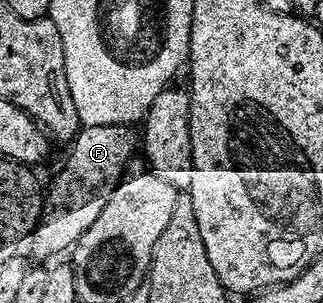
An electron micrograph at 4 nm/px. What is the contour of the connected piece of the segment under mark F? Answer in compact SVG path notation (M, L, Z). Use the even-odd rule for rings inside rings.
M120 123L119 125L91 125L90 127L82 127L77 132L77 136L72 139L71 146L68 148L68 150L70 149L69 156L66 157L61 172L54 177L49 191L47 187L44 192L41 217L38 219L31 236L34 255L32 258L34 260L36 260L35 258L50 258L49 260L52 260L57 257L52 257L52 255L57 255L60 251L68 252L73 244L79 241L79 237L83 237L83 233L87 233L87 229L91 229L95 217L99 217L99 213L103 213L103 205L107 205L107 197L111 197L111 193L117 188L117 183L134 158L133 150L136 147L138 150L139 135L138 132L136 135L133 130L132 126Z

